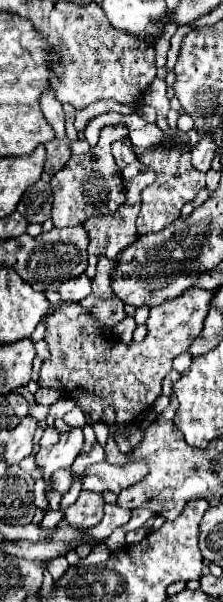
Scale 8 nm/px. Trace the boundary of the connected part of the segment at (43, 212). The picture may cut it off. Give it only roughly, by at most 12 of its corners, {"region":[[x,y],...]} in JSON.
{"region":[[37,181],[17,211],[29,223],[51,217],[51,185]]}

